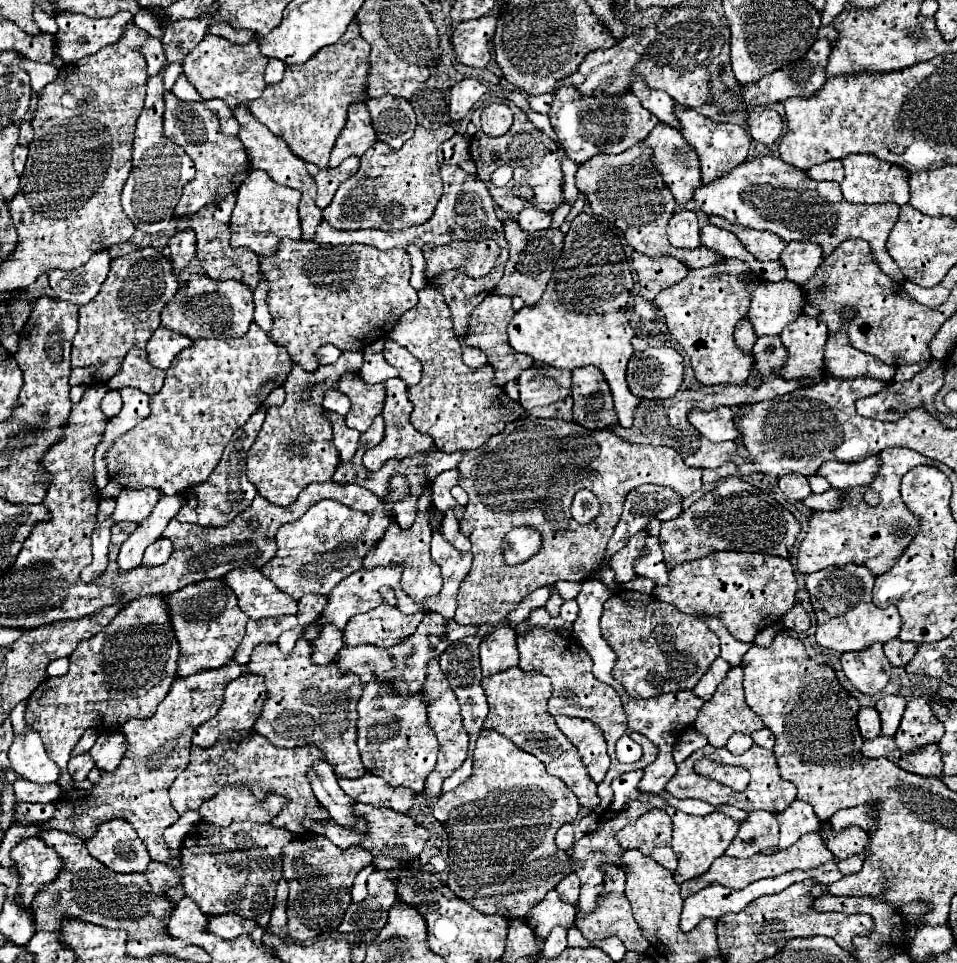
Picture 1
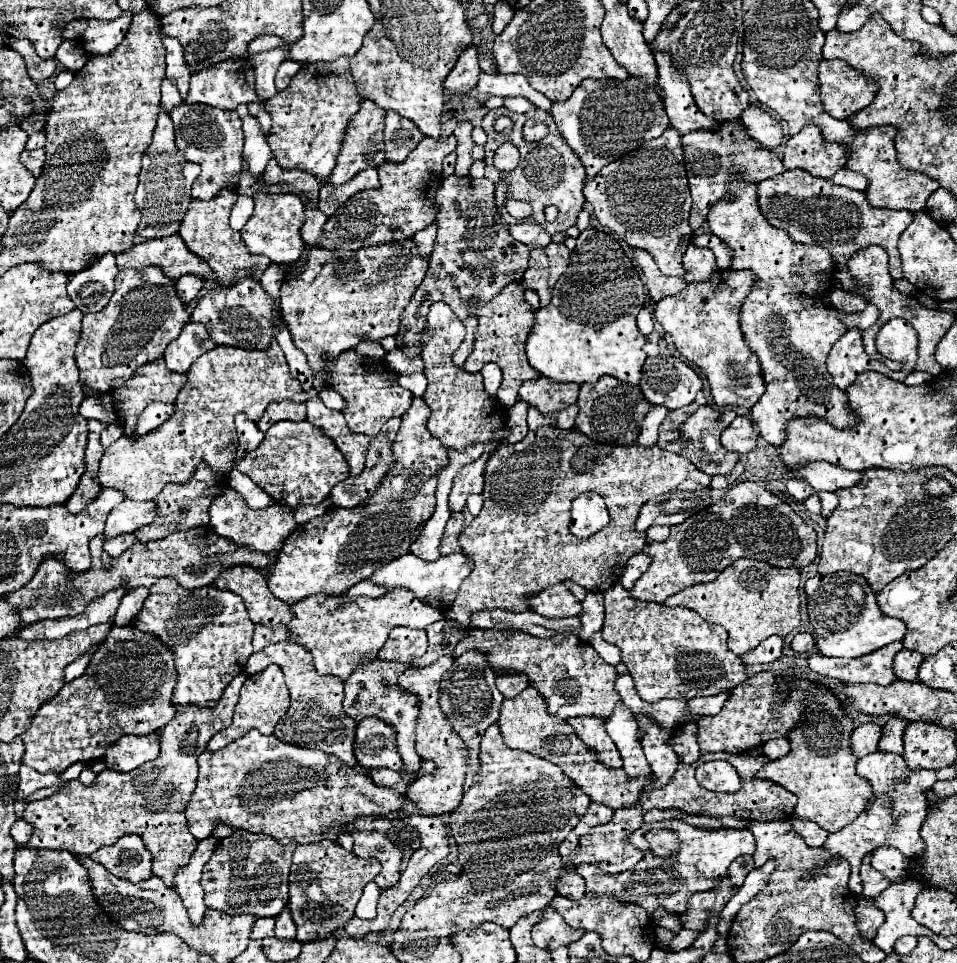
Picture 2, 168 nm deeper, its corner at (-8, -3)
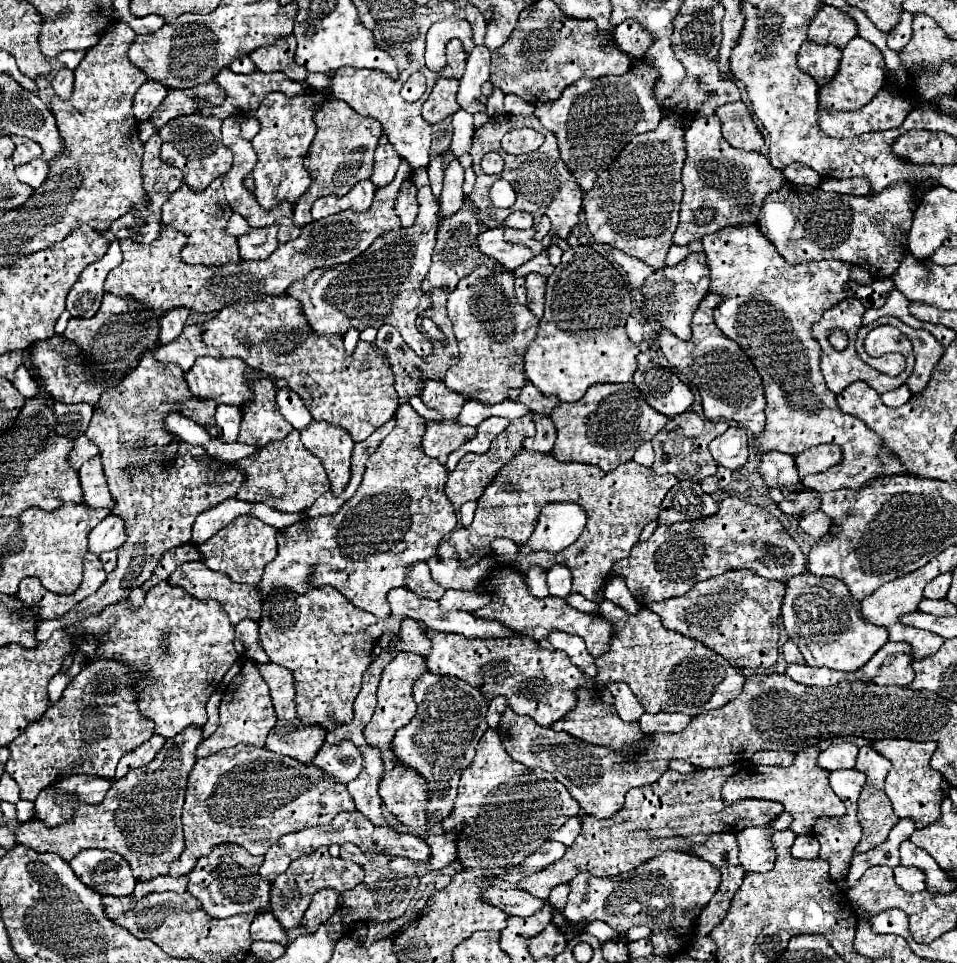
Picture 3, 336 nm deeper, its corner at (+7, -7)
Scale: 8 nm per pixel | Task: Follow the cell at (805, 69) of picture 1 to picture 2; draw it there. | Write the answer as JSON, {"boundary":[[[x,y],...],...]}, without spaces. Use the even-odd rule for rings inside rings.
{"boundary":[[[822,60],[818,80],[824,108],[834,118],[844,120],[864,110],[876,96],[876,82],[868,82],[864,74],[848,70],[840,60]]]}

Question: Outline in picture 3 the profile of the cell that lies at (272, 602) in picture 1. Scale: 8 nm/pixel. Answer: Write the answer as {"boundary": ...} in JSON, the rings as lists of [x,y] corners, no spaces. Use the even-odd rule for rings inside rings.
{"boundary":[[[185,562],[185,564],[181,564],[181,566],[169,576],[169,584],[181,586],[183,590],[187,590],[191,596],[195,596],[195,598],[199,598],[199,600],[213,598],[213,600],[221,602],[221,606],[225,608],[227,616],[231,618],[231,624],[239,624],[239,622],[245,620],[245,618],[249,618],[249,620],[253,620],[253,622],[259,622],[259,620],[261,620],[263,602],[261,602],[261,596],[257,594],[257,588],[255,588],[255,586],[237,584],[237,582],[233,582],[227,574],[209,570],[203,562]]]}

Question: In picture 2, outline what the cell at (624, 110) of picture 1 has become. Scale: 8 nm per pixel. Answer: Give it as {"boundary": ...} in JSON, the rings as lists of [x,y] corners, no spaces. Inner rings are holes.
{"boundary":[[[632,76],[628,80],[582,82],[566,102],[552,104],[550,114],[568,146],[580,156],[588,178],[594,178],[602,166],[636,150],[642,142],[658,138],[670,126],[662,98]]]}

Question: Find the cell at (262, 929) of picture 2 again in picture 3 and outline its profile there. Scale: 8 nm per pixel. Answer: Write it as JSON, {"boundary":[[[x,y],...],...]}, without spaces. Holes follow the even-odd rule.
{"boundary":[[[261,912],[251,924],[251,940],[275,940],[287,946],[287,934],[271,912]]]}

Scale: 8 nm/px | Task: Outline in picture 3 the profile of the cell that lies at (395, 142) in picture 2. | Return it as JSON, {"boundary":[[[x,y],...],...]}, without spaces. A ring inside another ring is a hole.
{"boundary":[[[383,132],[379,136],[379,144],[377,144],[377,150],[375,150],[375,164],[373,164],[373,176],[371,176],[373,184],[377,188],[387,186],[395,178],[399,162],[401,162],[401,156],[393,150],[387,134]]]}

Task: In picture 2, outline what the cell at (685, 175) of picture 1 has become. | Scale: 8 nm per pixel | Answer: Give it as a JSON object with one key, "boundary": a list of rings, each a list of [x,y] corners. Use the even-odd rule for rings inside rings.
{"boundary":[[[736,120],[724,122],[724,130],[694,130],[684,134],[684,156],[686,156],[690,192],[694,200],[690,210],[692,232],[704,226],[712,202],[718,202],[720,198],[732,198],[732,194],[728,194],[728,182],[732,182],[732,170],[748,178],[752,184],[760,184],[784,172],[784,164],[778,152],[762,148],[758,142],[754,142],[744,132],[742,124]]]}

